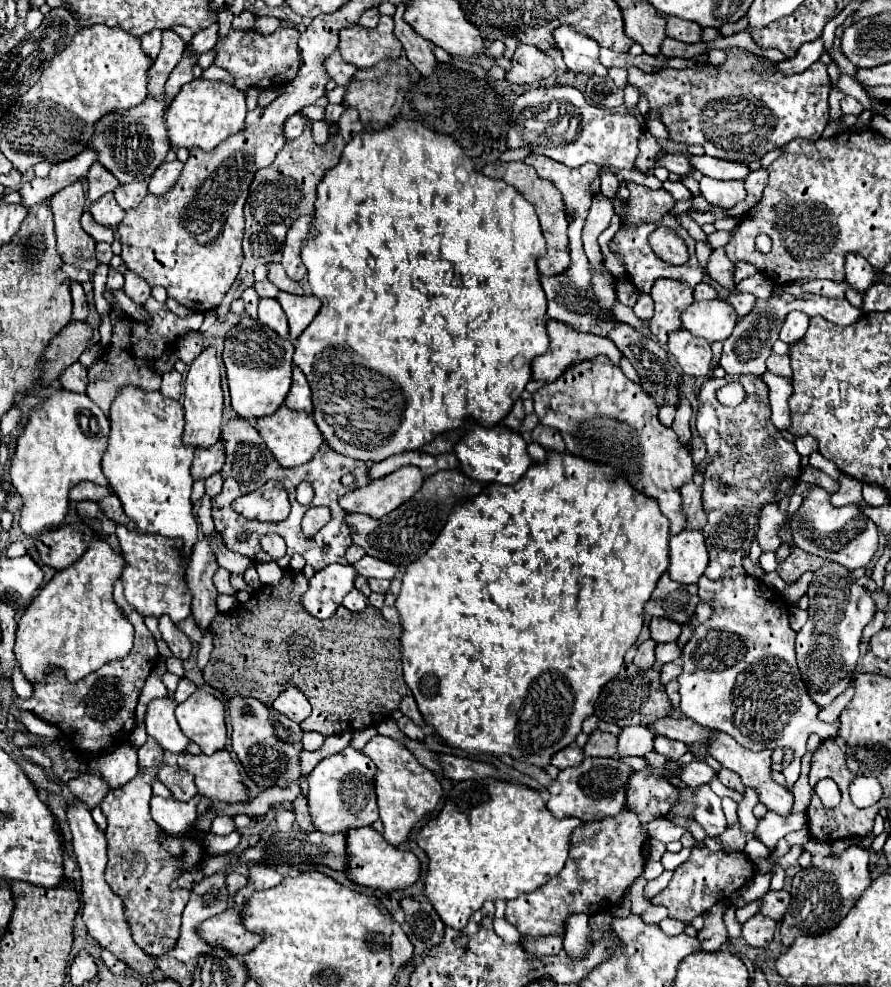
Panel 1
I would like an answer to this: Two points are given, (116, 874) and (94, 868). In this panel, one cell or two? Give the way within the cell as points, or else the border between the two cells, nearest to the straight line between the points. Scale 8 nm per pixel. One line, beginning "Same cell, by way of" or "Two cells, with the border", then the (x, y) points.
Two cells, with the border (104, 829), (106, 839), (108, 840), (108, 862), (105, 870), (106, 882), (114, 893), (122, 897), (126, 919), (128, 919), (130, 927)

